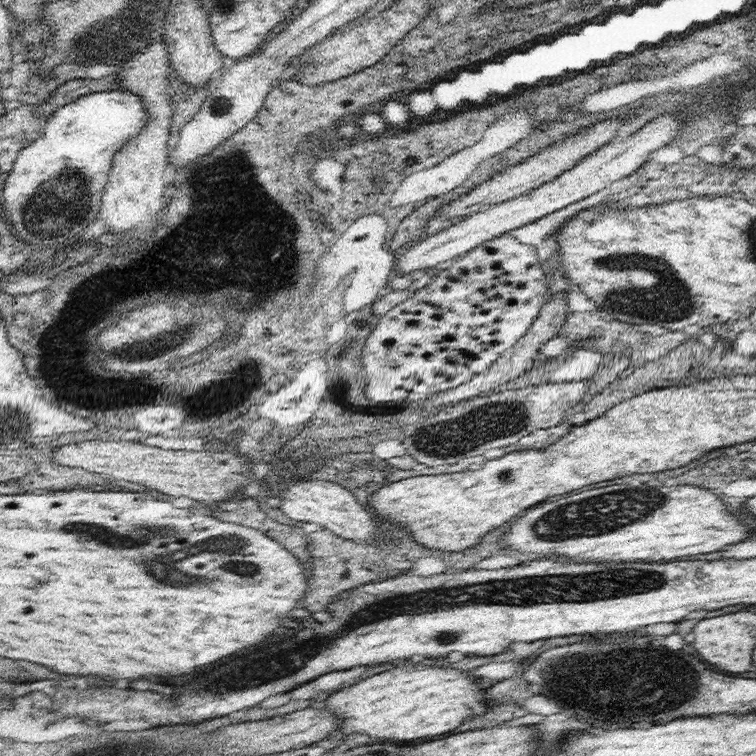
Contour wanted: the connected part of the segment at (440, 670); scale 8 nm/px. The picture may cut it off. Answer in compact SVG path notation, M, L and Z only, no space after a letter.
M411 664L411 666L395 666L393 670L385 670L381 674L369 676L353 686L347 686L333 696L327 698L327 708L331 708L335 714L339 714L345 722L339 726L345 730L345 734L363 734L369 738L387 738L391 742L411 742L415 738L433 738L441 734L449 734L457 728L463 718L473 718L485 714L489 708L489 702L485 700L485 680L473 676L473 672L461 672L453 664L447 666L423 666L423 664Z

